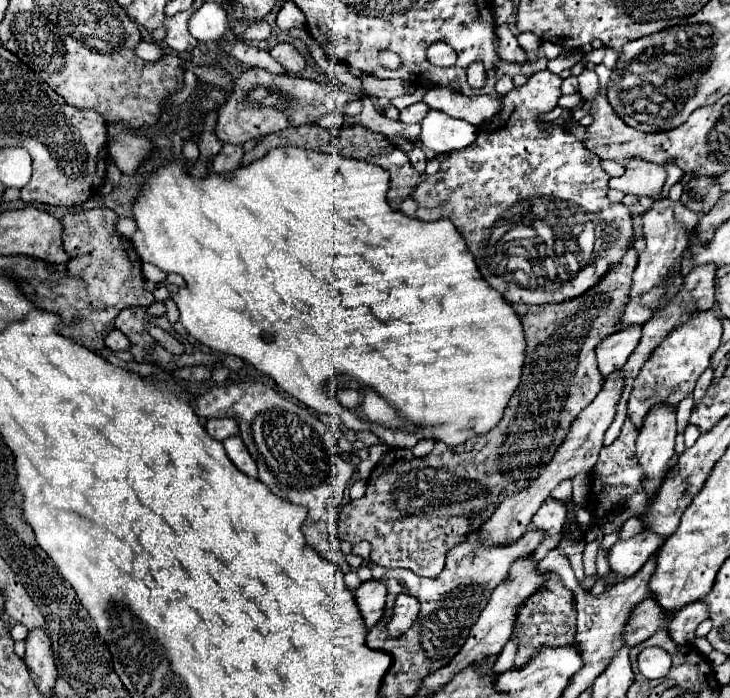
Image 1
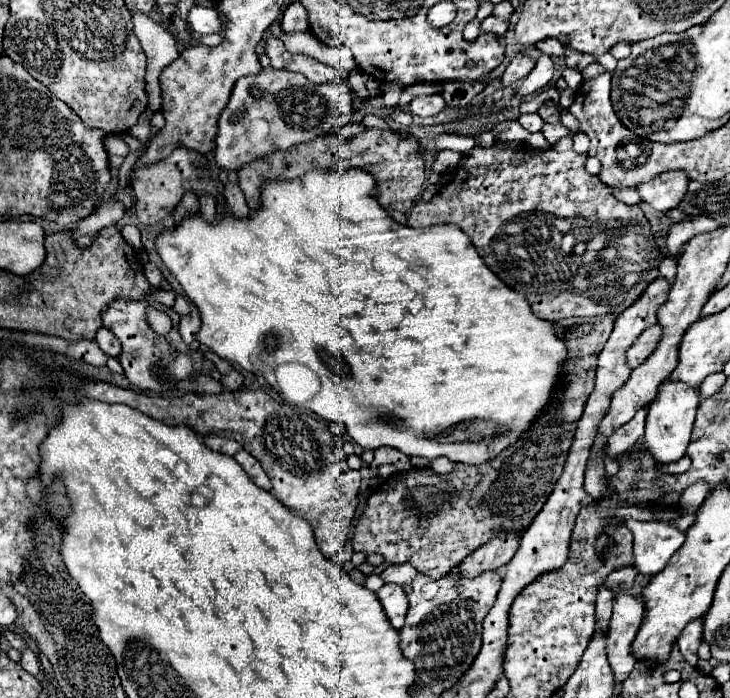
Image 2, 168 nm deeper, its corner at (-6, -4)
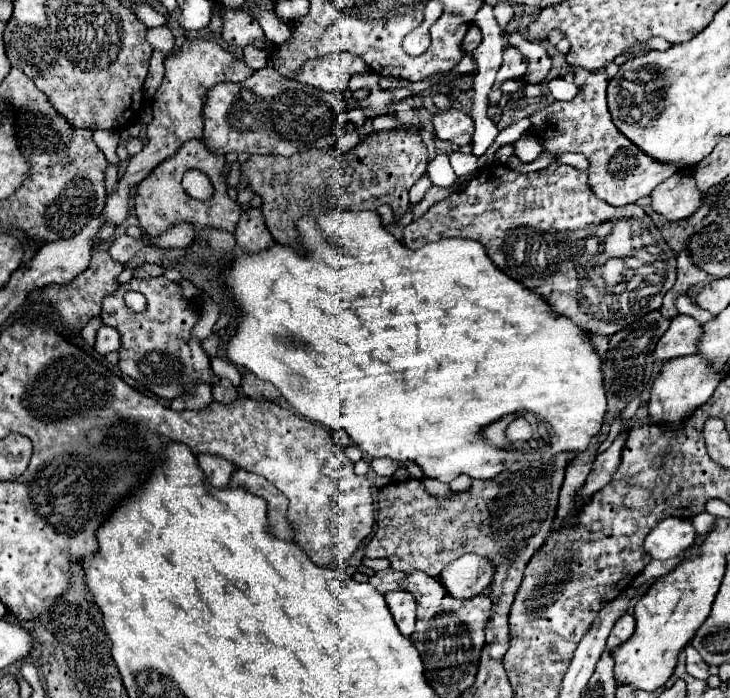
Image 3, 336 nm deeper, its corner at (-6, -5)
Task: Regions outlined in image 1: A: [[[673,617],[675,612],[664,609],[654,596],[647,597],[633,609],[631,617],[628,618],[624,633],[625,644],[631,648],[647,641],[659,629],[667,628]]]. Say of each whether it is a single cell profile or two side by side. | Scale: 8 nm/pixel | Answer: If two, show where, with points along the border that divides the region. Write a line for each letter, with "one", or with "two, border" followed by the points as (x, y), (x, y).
A: one

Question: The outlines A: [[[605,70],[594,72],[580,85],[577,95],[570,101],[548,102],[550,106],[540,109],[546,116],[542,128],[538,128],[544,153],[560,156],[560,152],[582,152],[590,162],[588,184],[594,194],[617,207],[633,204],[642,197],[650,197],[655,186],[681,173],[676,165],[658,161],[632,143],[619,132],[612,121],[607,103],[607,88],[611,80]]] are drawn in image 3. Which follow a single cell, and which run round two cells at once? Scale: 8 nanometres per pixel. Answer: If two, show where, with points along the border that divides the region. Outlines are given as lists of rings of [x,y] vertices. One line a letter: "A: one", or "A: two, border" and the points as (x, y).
A: one

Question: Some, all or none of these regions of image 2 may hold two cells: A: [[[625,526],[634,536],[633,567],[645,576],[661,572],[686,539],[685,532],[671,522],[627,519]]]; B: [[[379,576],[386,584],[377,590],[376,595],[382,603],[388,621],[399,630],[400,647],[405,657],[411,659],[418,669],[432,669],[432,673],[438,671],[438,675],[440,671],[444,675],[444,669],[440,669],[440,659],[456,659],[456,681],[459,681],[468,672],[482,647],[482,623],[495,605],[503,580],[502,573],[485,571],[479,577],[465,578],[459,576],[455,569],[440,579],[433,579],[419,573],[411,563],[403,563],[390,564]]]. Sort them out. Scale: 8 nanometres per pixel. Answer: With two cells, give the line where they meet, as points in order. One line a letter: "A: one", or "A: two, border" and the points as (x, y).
A: one
B: two, border (386, 583), (396, 583), (406, 593), (408, 599), (404, 623), (398, 629)

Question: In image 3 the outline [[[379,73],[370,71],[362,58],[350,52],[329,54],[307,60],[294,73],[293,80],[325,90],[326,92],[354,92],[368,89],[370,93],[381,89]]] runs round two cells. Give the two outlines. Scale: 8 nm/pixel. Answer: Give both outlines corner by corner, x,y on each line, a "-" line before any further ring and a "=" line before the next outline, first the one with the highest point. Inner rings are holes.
350,52
329,54
307,60
302,68
294,73
293,80
325,90
326,92
348,92
353,74
370,71
362,58
=
368,71
365,73
356,73
353,74
351,80
349,81
348,92
352,93
354,90
368,89
370,93
381,89
378,80
380,80
379,73
373,71

